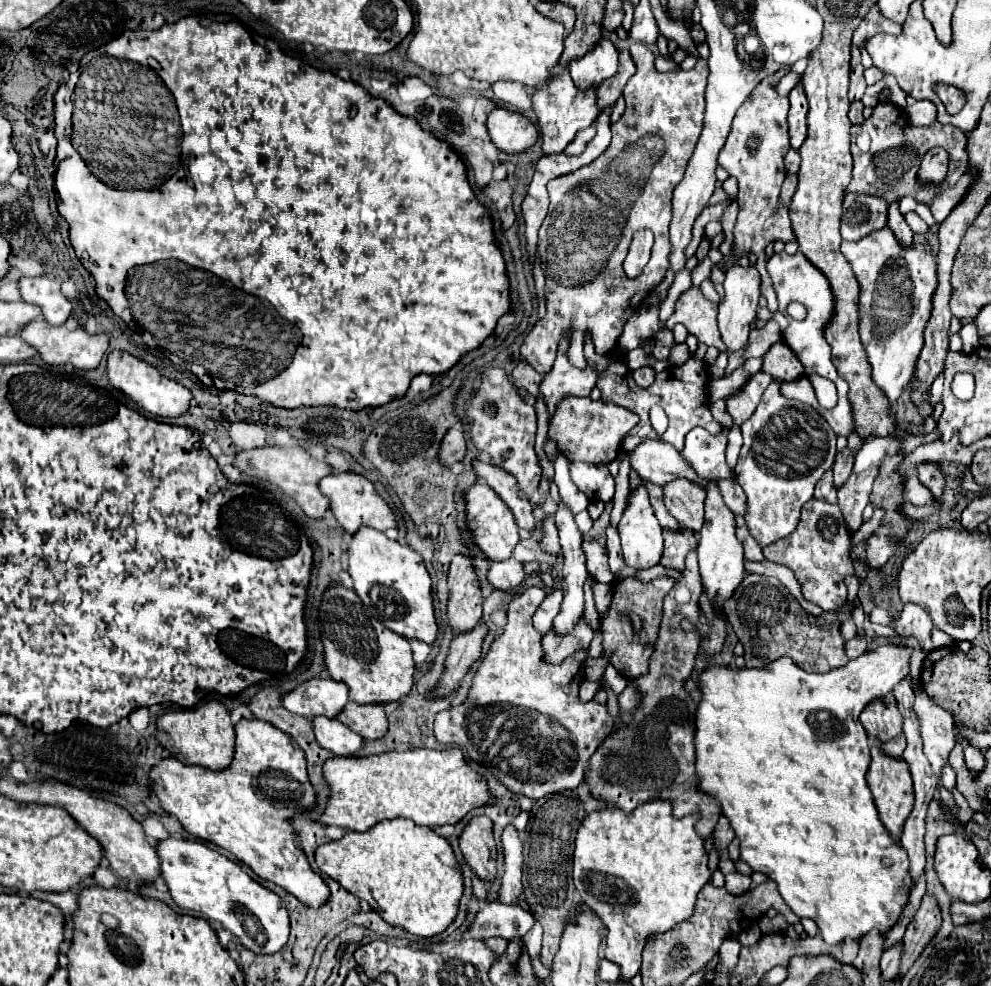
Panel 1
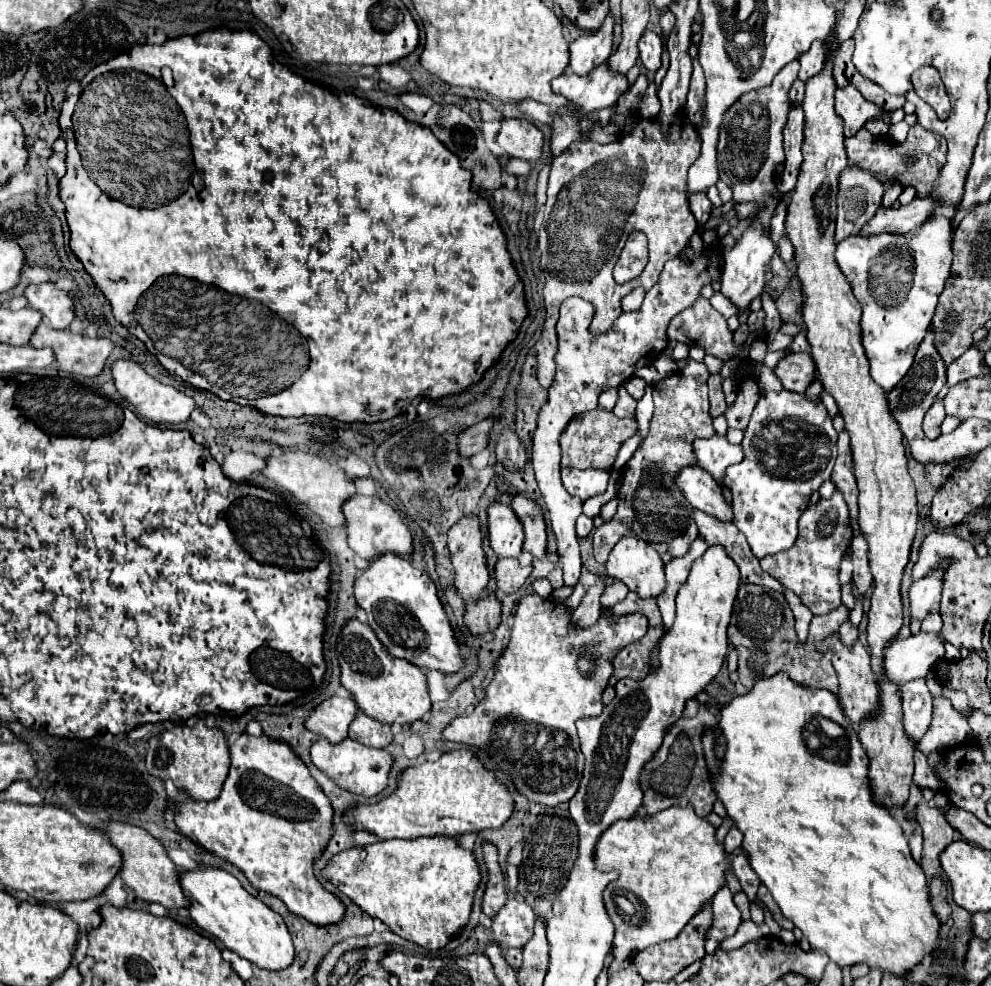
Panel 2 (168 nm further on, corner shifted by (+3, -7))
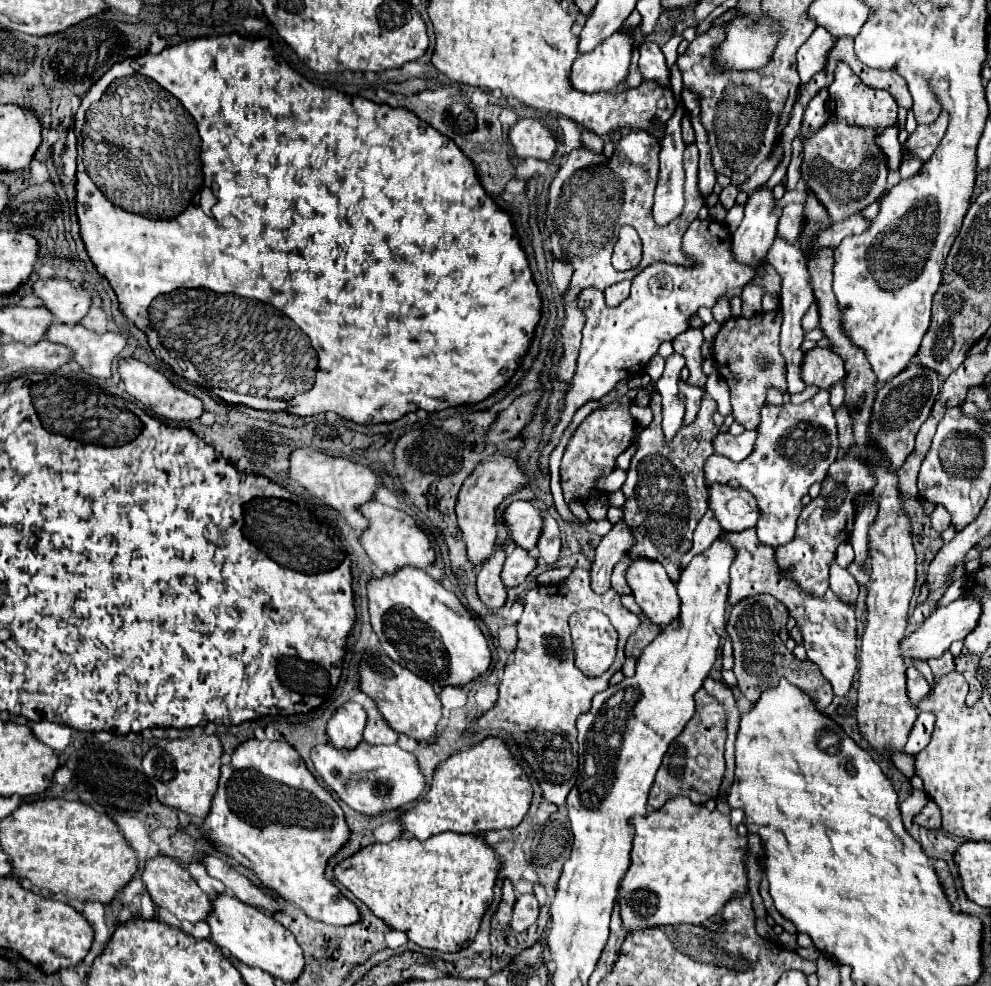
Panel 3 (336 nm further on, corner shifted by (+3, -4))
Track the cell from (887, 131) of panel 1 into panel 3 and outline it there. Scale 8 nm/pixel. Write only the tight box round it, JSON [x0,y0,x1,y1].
[905,112,947,162]

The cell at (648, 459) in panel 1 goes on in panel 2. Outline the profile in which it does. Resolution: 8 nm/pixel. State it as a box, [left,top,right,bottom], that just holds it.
[677,465,733,523]

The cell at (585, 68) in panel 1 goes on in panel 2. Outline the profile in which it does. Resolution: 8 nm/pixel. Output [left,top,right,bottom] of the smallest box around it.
[569,9,613,75]

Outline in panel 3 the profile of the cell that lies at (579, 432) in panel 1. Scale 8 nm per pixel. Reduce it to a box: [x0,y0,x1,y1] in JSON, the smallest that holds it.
[561,398,635,502]

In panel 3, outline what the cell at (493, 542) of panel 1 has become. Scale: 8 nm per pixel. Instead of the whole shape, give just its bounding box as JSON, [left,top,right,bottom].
[503,500,543,550]

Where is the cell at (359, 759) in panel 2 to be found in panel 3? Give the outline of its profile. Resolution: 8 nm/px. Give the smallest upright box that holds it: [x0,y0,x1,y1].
[311,740,425,816]

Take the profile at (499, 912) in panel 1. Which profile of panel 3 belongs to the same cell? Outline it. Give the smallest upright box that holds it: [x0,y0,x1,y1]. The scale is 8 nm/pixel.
[509,894,539,932]

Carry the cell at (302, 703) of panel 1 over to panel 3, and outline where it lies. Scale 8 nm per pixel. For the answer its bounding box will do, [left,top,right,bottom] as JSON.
[327,702,365,748]

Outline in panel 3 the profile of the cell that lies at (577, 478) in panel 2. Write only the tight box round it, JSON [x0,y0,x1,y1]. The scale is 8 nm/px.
[597,470,625,492]

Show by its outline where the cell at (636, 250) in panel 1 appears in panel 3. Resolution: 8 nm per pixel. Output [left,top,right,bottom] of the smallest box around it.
[613,226,643,272]

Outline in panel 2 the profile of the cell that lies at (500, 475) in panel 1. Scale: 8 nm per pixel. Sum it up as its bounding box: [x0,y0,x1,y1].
[513,493,547,559]

